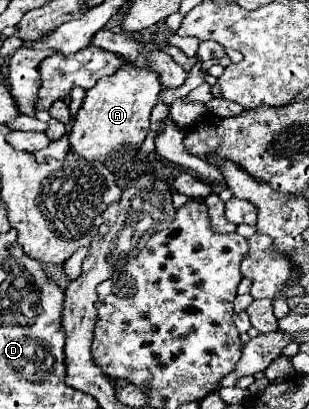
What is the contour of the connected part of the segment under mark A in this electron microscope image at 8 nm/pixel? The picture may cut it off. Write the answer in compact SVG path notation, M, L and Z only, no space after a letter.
M125 64L109 78L101 78L83 100L83 106L77 112L75 124L69 132L71 152L83 160L91 162L109 162L117 154L133 154L141 148L149 132L149 114L161 92L161 82L153 70Z

